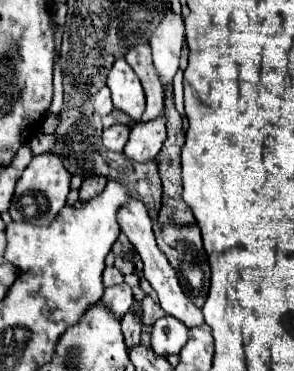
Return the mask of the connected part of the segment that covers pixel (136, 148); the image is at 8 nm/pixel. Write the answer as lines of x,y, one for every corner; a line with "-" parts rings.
166,112
158,116
158,120
134,124
124,154
136,162
156,160
164,140
166,140

